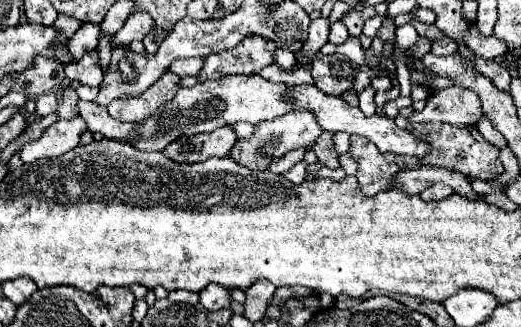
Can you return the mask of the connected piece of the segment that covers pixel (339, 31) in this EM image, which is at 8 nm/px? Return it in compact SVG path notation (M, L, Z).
M338 21L338 23L334 23L334 25L330 27L330 37L328 37L328 41L330 41L330 43L340 45L340 43L344 43L348 37L350 37L350 35L348 35L348 29L346 29L340 21Z

